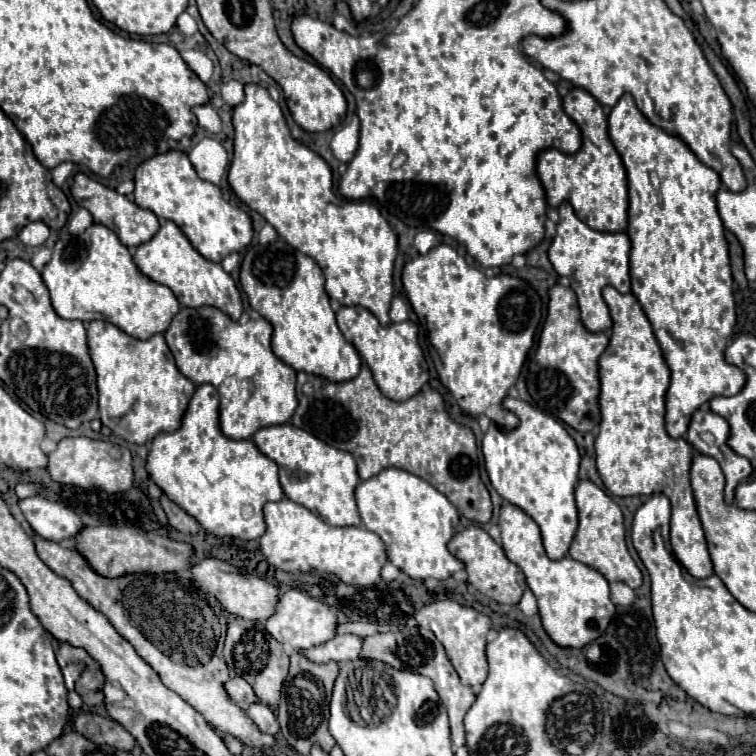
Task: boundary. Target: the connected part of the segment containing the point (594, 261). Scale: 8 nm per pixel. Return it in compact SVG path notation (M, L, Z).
M564 202L558 212L564 220L558 224L556 236L548 250L550 262L560 276L570 278L570 286L578 296L584 326L590 332L606 332L612 326L612 318L602 298L602 288L610 285L622 294L630 292L630 238L626 232L610 234L588 228L582 220L578 220L568 202Z

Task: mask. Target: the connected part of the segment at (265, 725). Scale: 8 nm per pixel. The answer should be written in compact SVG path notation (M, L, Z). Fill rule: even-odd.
M254 704L254 706L242 706L246 710L246 714L254 720L254 724L266 732L266 734L278 734L280 726L278 726L278 720L276 720L276 714L270 706L266 704Z

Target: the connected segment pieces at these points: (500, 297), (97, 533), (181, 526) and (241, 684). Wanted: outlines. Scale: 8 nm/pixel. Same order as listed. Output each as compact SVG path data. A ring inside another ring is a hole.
M440 244L404 266L402 284L418 316L424 316L430 342L443 365L435 365L441 383L470 416L486 414L503 432L518 426L518 417L502 408L502 400L516 384L542 322L542 298L528 282L514 276L484 278L452 246ZM506 292L506 308L504 308Z
M86 526L76 536L76 550L88 560L88 564L106 578L118 578L134 572L182 572L192 568L194 548L186 542L176 542L166 536L144 532L136 526Z
M166 494L160 496L160 504L162 504L172 528L176 528L176 530L180 530L184 534L196 534L198 522L188 512L184 512L178 504L174 504Z
M232 678L232 680L228 680L226 682L226 692L238 704L254 704L254 702L260 702L258 696L254 694L252 686L244 678Z

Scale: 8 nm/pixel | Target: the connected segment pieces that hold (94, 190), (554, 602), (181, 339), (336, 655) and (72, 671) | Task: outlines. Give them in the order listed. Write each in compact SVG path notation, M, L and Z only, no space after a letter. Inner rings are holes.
M78 172L74 176L74 184L72 184L72 196L74 200L84 206L86 210L90 210L90 214L94 216L94 222L98 224L104 224L108 226L110 230L114 230L114 234L118 234L120 242L128 248L134 248L134 246L140 246L144 242L148 242L160 228L158 224L158 218L154 212L150 210L144 210L140 208L134 200L130 200L128 196L122 196L118 194L114 188L108 188L92 178L88 178L84 172Z
M504 504L500 510L498 526L502 530L502 548L526 576L528 588L534 592L542 616L544 630L558 646L584 648L598 638L610 624L616 606L610 600L608 580L594 568L564 556L562 560L550 560L542 546L538 524L518 506Z
M182 306L164 336L178 370L186 378L196 386L212 384L218 388L224 402L224 406L220 406L220 426L228 438L252 438L256 430L284 424L292 418L298 406L296 370L274 356L270 348L272 324L266 318L238 324L214 306Z
M338 634L330 642L322 646L314 646L310 650L304 650L304 654L312 662L344 662L344 660L356 660L360 656L364 638L356 634Z
M68 664L68 666L62 670L68 690L74 690L74 684L76 684L76 680L80 678L80 674L84 672L84 668L86 668L84 664Z

